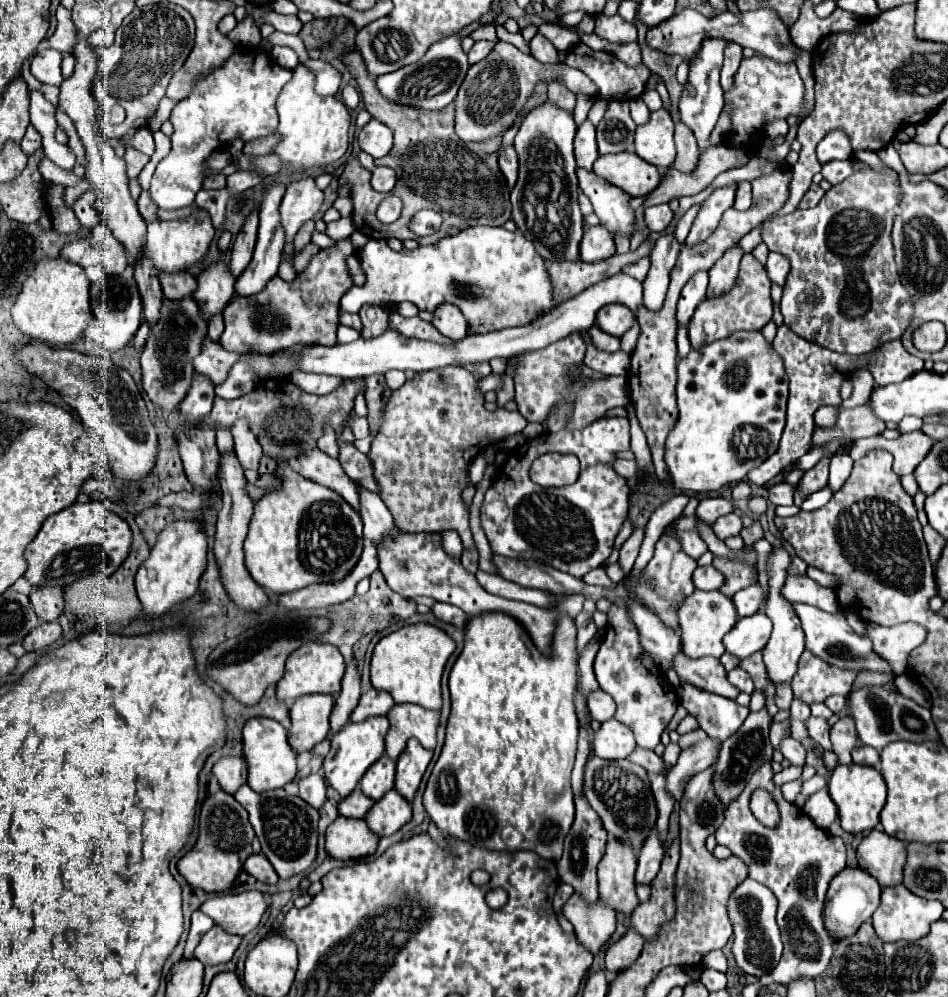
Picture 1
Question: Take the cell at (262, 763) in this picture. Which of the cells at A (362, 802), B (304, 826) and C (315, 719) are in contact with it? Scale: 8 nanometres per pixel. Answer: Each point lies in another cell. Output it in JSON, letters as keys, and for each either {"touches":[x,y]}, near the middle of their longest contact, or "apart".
{"A":"apart","B":{"touches":[264,790]},"C":{"touches":[289,743]}}

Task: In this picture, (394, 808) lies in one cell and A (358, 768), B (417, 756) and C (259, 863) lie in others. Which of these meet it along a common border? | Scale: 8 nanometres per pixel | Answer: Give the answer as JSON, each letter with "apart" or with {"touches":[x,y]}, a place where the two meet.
{"A":"apart","B":{"touches":[401,795]},"C":"apart"}

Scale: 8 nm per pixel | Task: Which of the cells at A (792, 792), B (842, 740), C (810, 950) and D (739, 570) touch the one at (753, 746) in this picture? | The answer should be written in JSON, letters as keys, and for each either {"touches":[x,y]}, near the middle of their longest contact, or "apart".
{"A":"apart","B":"apart","C":{"touches":[746,784]},"D":"apart"}

